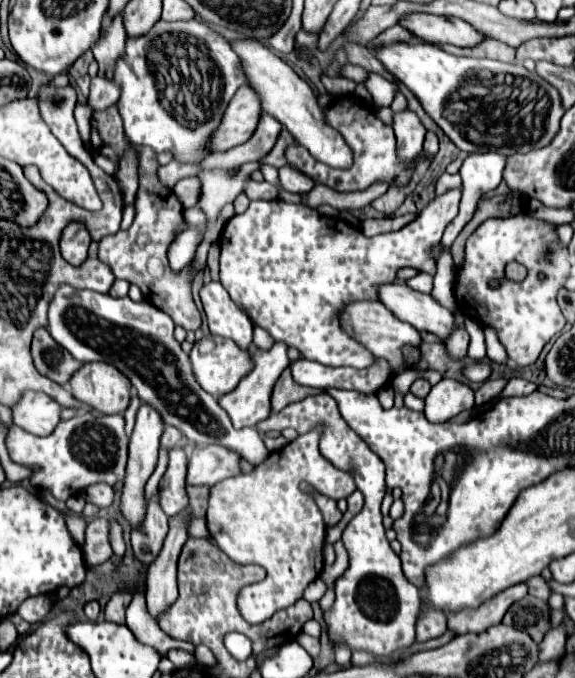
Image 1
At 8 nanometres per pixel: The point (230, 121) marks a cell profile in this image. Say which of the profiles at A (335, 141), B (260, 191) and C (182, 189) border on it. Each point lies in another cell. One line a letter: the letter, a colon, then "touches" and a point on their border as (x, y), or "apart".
A: touches (258, 96)
B: apart
C: apart

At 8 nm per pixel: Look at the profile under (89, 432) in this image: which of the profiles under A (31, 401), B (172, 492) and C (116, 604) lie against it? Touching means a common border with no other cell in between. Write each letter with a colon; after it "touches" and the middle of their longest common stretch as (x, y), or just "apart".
A: touches (35, 434)
B: apart
C: apart

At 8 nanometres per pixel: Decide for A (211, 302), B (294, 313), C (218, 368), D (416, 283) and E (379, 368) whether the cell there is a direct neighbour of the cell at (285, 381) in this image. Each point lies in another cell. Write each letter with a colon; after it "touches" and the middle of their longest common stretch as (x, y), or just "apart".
A: apart
B: apart
C: apart
D: apart
E: touches (303, 384)

